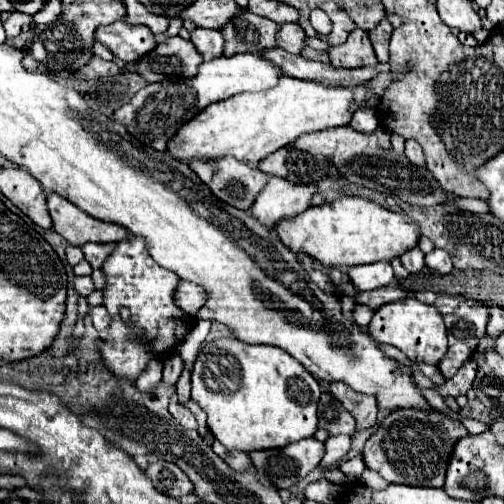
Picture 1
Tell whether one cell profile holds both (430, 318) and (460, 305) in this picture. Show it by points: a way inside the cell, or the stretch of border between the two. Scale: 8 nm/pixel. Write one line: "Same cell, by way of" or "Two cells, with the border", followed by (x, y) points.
Two cells, with the border (415, 295), (420, 302), (435, 306), (445, 322), (448, 351), (438, 365)

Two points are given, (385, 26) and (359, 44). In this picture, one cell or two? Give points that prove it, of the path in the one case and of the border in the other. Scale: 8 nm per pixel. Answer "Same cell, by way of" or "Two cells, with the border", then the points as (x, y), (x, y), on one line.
Two cells, with the border (368, 33), (370, 42), (374, 47), (379, 63)

